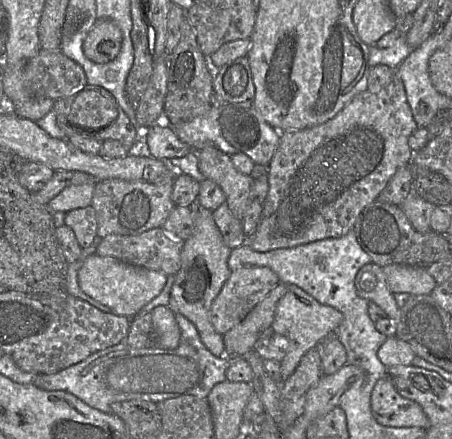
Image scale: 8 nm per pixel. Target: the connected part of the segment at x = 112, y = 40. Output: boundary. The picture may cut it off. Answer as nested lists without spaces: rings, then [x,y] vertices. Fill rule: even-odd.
[[[97,18],[83,43],[84,55],[94,63],[112,61],[120,52],[122,32],[110,19]]]

